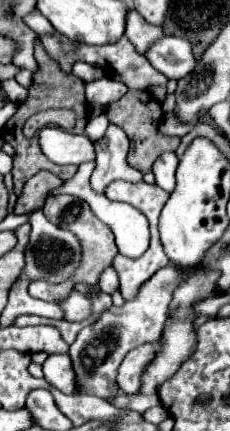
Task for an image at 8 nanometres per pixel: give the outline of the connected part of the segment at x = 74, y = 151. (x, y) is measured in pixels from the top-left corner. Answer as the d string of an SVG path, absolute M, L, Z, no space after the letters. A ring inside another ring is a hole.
M46 126L38 134L44 156L54 164L82 164L94 158L94 146L86 136L64 132L58 126Z

